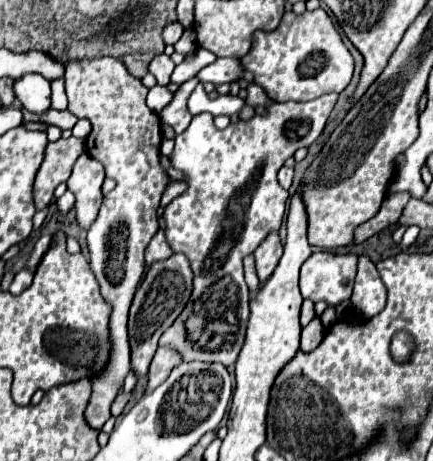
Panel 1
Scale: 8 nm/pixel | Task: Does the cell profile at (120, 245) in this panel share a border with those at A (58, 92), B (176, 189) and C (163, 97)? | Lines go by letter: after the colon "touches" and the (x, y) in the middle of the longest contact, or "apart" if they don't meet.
A: touches (65, 93)
B: touches (164, 191)
C: touches (149, 106)

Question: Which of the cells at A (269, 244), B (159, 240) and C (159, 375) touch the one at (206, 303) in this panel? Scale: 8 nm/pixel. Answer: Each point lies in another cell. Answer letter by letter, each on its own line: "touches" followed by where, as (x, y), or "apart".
A: touches (262, 240)
B: touches (167, 242)
C: touches (174, 350)

